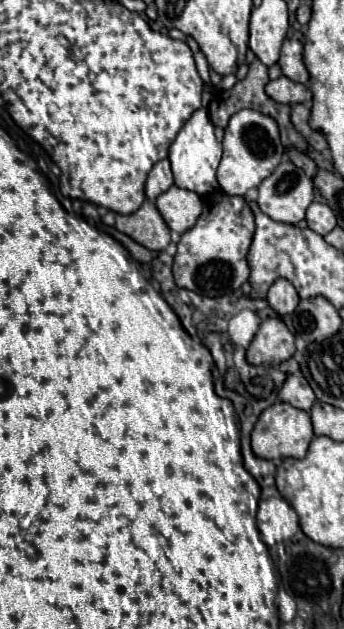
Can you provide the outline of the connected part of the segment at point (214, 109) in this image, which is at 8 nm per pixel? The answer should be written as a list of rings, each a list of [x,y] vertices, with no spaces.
[[[254,59],[252,63],[250,63],[250,71],[248,71],[248,75],[242,79],[242,81],[238,81],[232,89],[228,89],[228,91],[216,91],[214,95],[212,95],[212,101],[208,103],[208,113],[210,113],[210,121],[214,123],[214,125],[218,125],[218,127],[226,127],[228,125],[228,119],[236,113],[236,111],[240,111],[240,109],[256,109],[256,111],[260,111],[260,113],[266,113],[266,115],[272,115],[276,121],[278,121],[278,127],[280,127],[280,135],[282,135],[282,143],[286,145],[286,147],[290,147],[290,145],[294,145],[294,147],[298,147],[298,149],[302,149],[302,151],[306,151],[306,141],[304,141],[304,137],[296,131],[296,127],[292,127],[292,121],[290,121],[290,105],[282,105],[282,103],[276,103],[272,97],[268,97],[266,95],[266,91],[264,91],[264,87],[266,87],[266,83],[268,83],[270,79],[268,79],[268,67],[264,65],[264,63],[260,63],[258,59]]]

